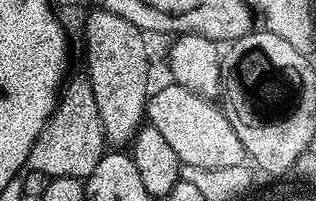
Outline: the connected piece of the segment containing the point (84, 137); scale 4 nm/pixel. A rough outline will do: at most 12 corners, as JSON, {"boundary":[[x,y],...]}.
{"boundary":[[86,76],[64,84],[28,168],[83,181],[107,144]]}

